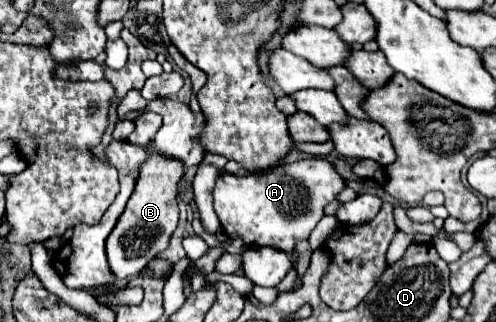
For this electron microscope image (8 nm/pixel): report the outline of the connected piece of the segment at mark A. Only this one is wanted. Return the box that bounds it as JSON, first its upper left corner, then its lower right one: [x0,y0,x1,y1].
[213,157,347,251]

